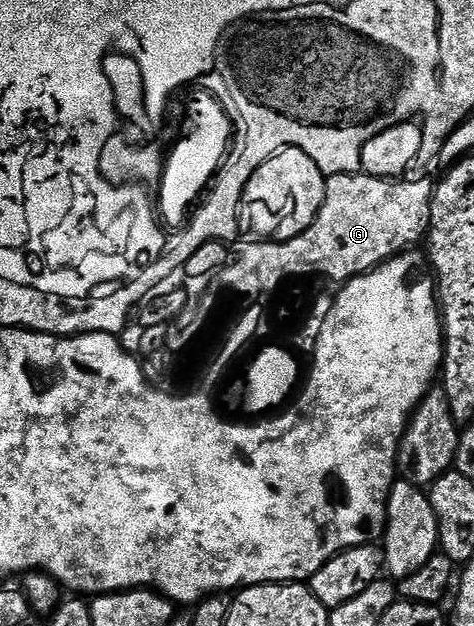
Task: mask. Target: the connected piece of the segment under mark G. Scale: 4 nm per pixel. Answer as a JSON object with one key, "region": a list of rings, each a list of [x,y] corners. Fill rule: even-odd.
{"region":[[[362,172],[330,175],[326,179],[324,203],[321,204],[312,226],[287,242],[243,242],[240,250],[235,250],[233,257],[223,266],[227,272],[227,282],[231,282],[235,290],[247,290],[247,294],[255,294],[255,290],[267,290],[267,286],[275,286],[279,278],[286,280],[287,274],[309,275],[311,270],[327,270],[327,274],[335,274],[335,278],[346,283],[359,274],[383,265],[396,254],[418,247],[415,245],[424,241],[431,224],[433,182],[427,178],[419,178],[416,182],[405,181],[374,178]]]}

